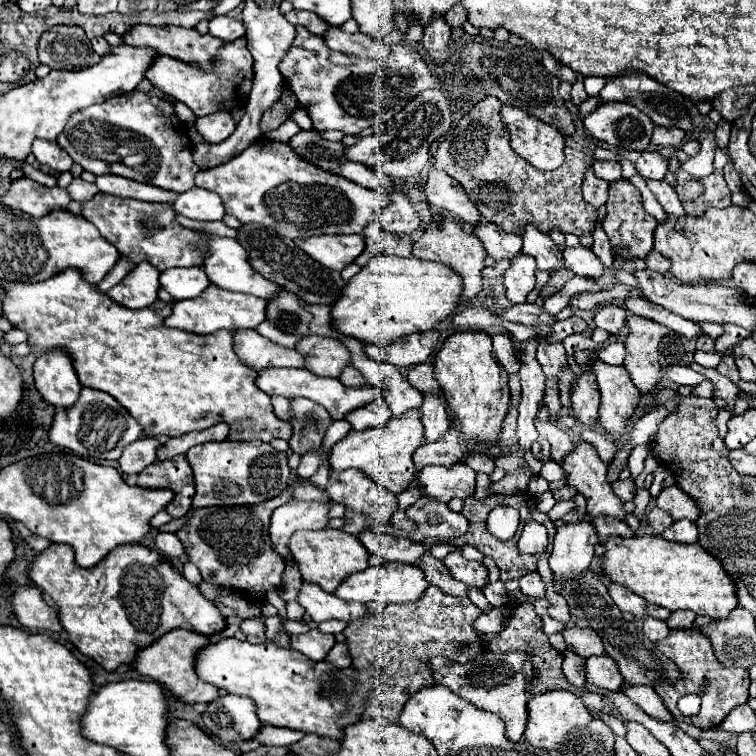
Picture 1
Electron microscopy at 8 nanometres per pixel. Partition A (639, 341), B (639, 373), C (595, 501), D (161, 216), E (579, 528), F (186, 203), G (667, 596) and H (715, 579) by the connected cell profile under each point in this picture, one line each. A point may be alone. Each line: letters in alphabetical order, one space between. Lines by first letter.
A B
C
D
E
F
G H

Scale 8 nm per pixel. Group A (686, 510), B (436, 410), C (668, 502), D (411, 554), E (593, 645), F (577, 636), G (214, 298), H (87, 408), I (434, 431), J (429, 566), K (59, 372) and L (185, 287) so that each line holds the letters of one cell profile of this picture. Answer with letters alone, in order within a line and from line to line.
A C
B I
D
E F
G
H
J
K
L

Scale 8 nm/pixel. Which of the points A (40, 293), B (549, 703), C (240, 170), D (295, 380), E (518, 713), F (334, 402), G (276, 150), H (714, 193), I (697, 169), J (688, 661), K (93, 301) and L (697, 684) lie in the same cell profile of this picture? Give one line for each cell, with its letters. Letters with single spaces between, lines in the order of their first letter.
A K
B
C G
D F
E
H
I
J L

